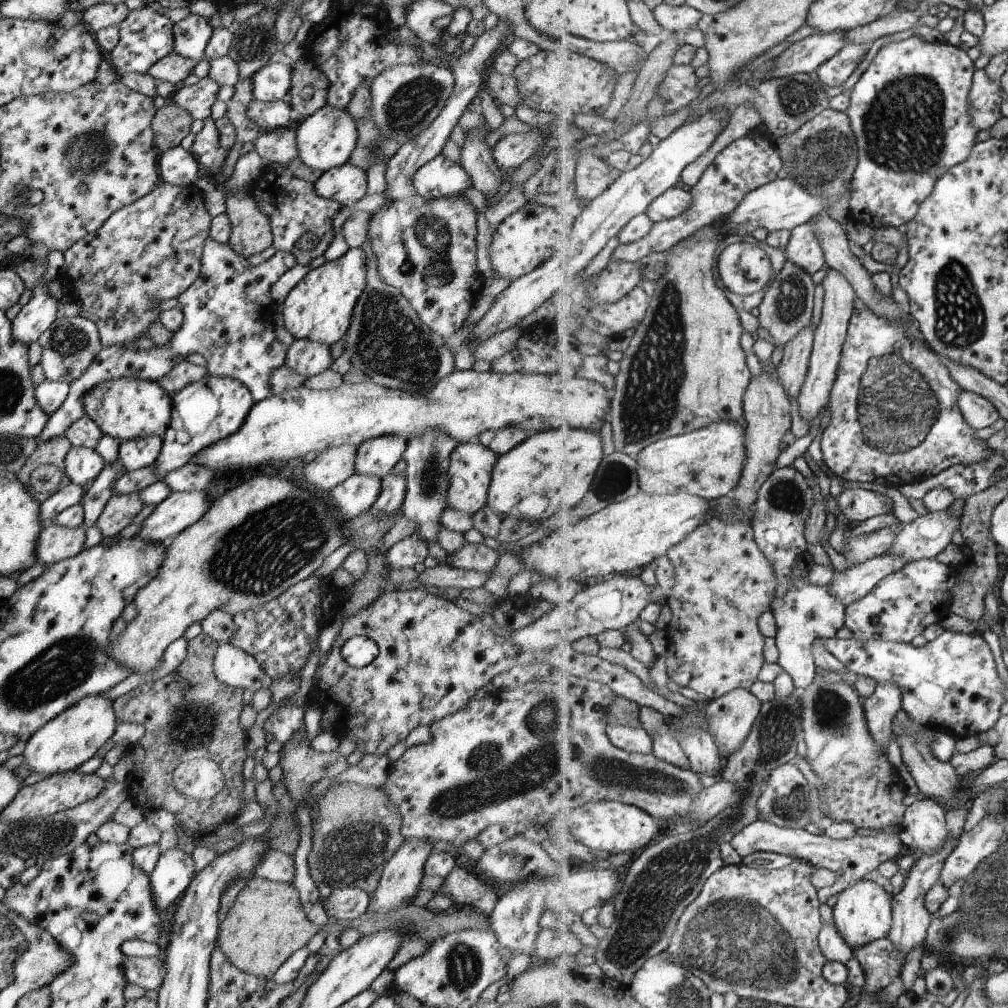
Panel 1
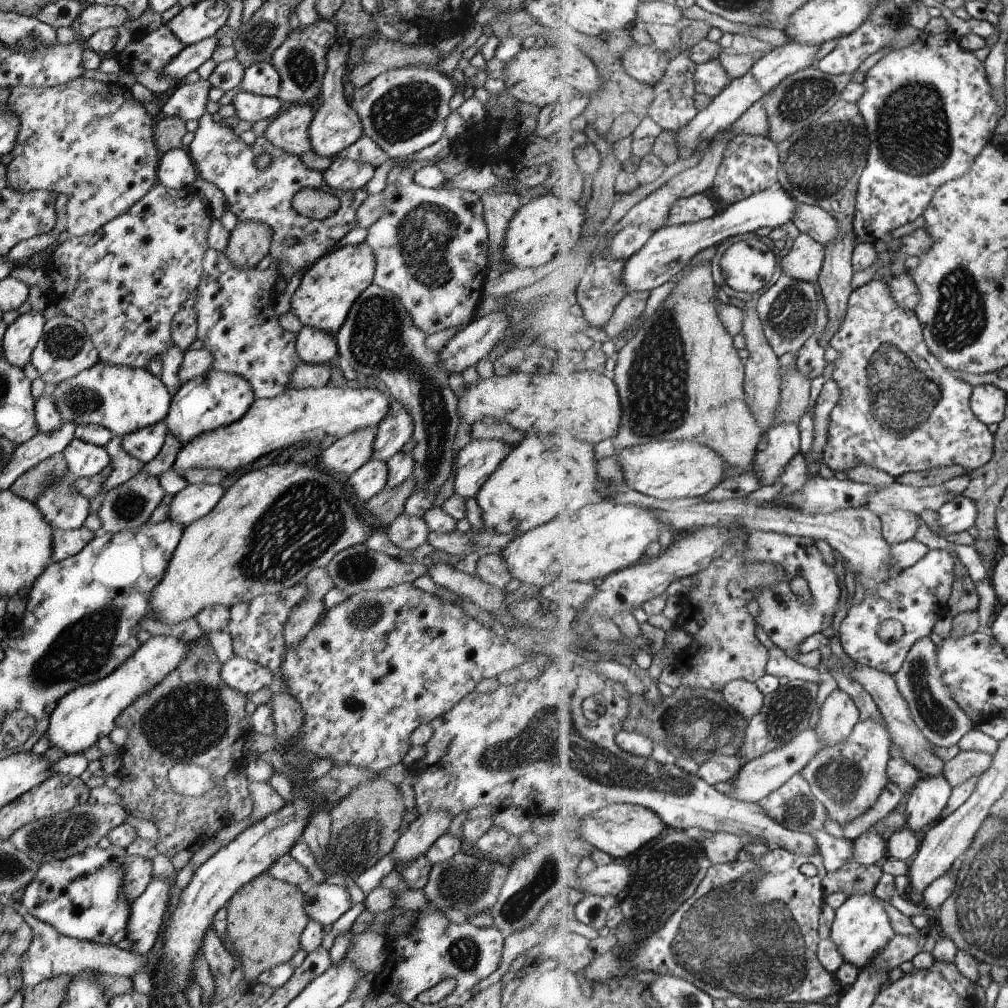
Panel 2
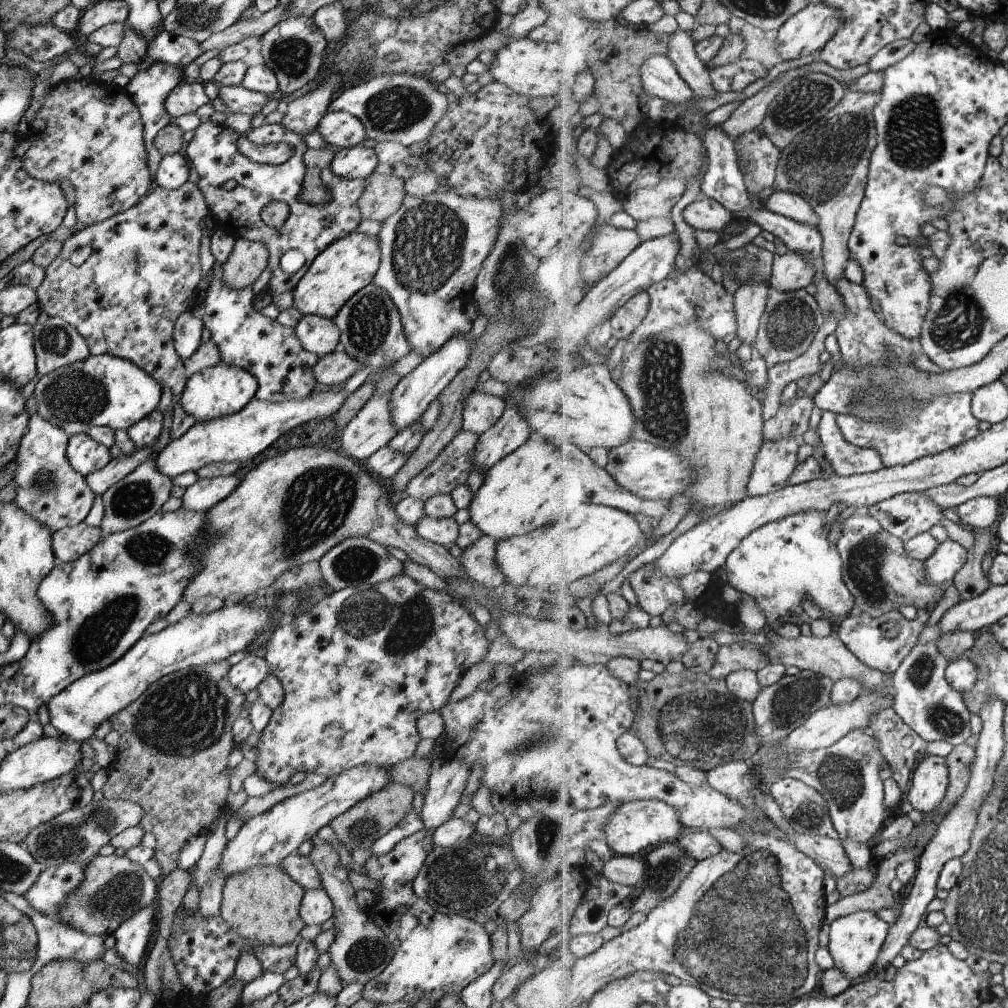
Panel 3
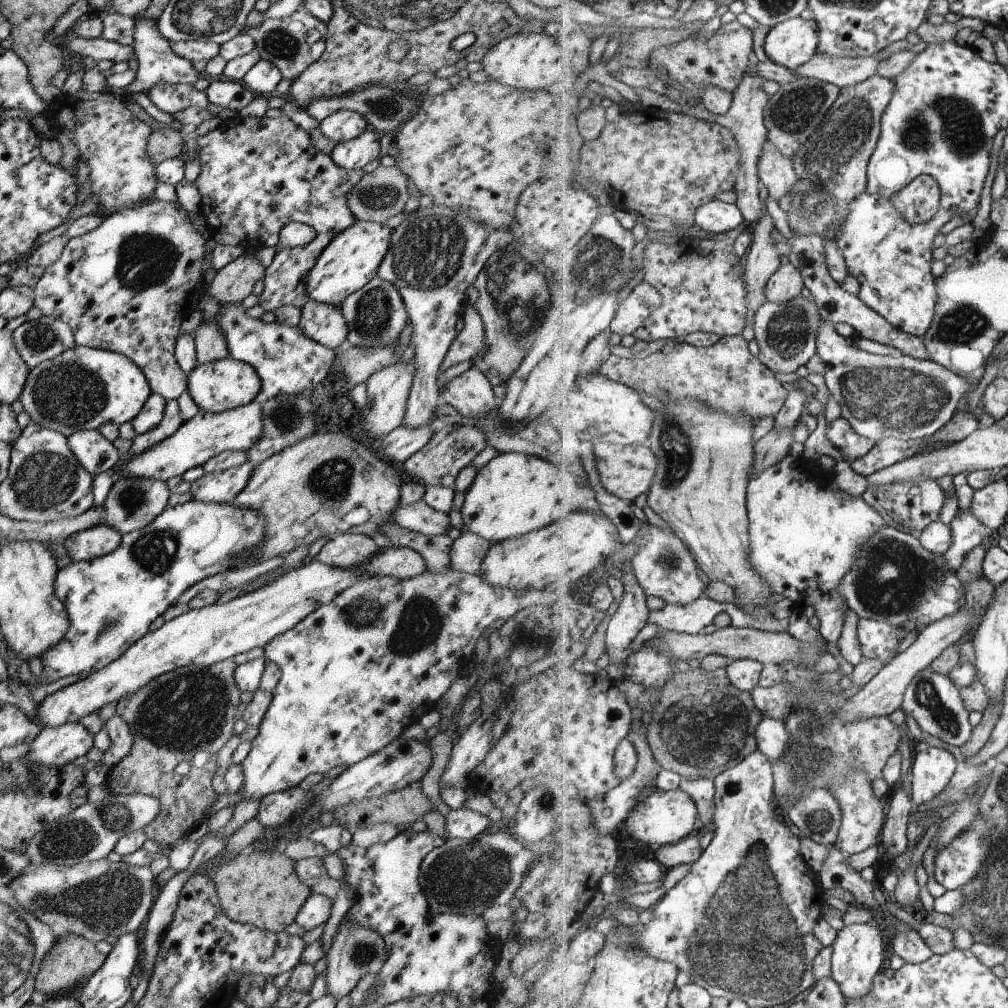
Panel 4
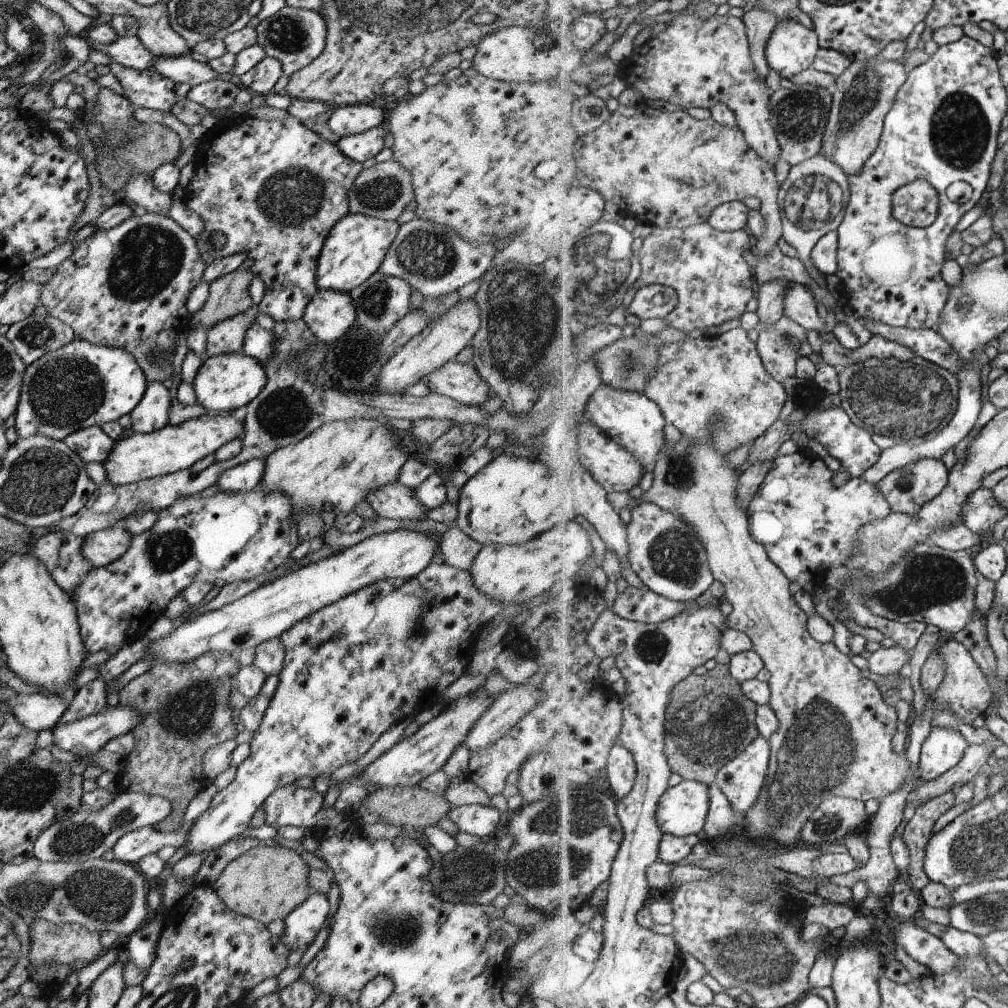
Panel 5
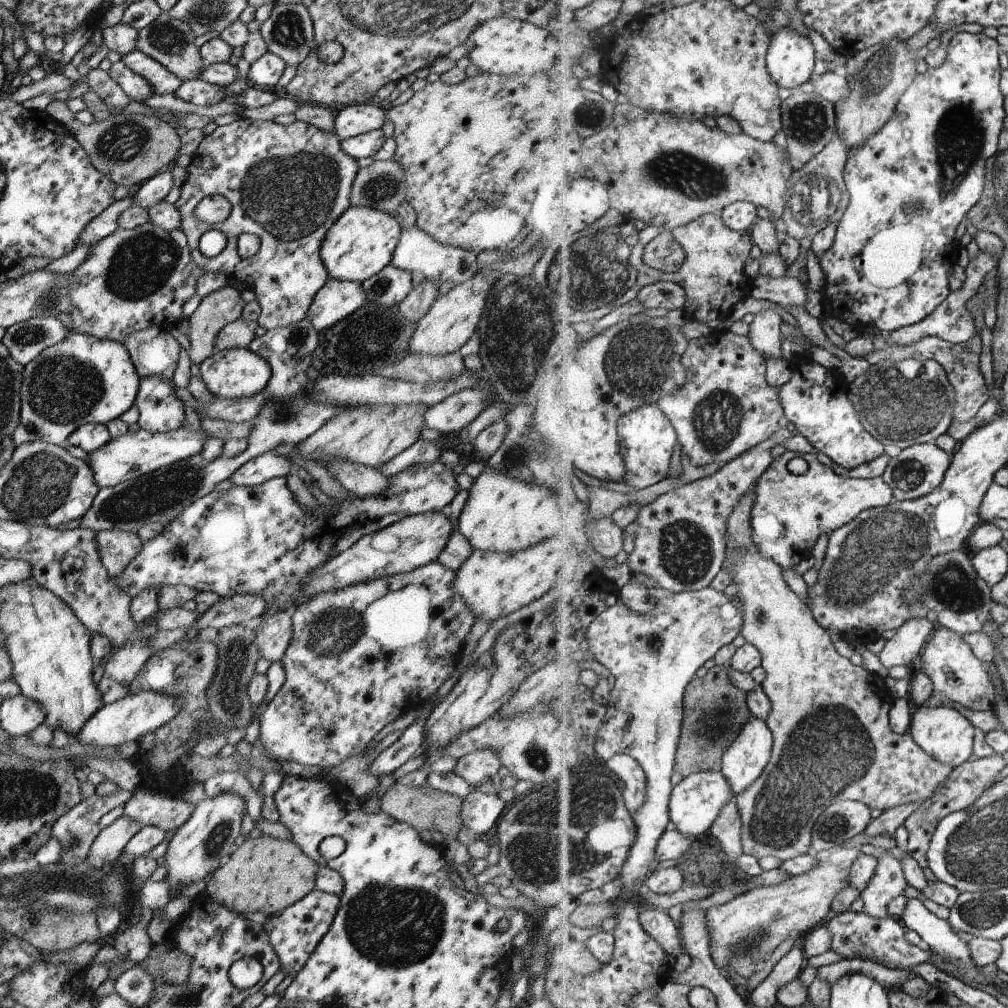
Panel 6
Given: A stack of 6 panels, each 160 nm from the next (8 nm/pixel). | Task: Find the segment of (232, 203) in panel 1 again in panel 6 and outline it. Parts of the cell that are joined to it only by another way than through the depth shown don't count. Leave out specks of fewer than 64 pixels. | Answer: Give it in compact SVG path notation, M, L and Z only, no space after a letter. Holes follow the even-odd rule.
M230 282L220 290L215 290L211 292L211 294L207 294L207 296L201 299L199 306L195 308L193 314L188 317L186 336L188 348L186 349L186 354L188 355L191 365L200 364L203 360L212 356L214 339L219 333L219 330L241 316L241 311L246 303L243 302L240 295L241 292Z

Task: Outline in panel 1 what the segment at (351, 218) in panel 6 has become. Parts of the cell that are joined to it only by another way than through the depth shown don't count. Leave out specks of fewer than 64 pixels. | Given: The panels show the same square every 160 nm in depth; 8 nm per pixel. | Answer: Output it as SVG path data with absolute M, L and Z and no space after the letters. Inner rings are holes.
M361 247L348 248L339 258L309 269L282 302L285 329L294 339L312 340L328 347L337 342L346 333L355 301L365 288L365 277L366 258Z

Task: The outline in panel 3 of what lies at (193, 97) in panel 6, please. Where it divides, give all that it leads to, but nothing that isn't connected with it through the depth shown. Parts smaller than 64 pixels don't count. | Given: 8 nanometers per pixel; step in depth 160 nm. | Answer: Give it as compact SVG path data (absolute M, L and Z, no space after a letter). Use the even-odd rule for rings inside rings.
M220 86L216 95L220 98L229 113L240 112L253 116L268 101L264 94L247 90L243 86Z

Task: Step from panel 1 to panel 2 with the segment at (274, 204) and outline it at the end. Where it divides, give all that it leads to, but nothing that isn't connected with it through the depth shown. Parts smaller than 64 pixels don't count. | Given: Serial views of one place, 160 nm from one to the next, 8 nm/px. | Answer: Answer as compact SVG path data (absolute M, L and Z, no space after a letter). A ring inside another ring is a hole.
M203 113L197 119L197 129L188 145L187 153L197 168L200 178L215 184L224 196L225 208L236 216L237 221L253 221L270 228L268 255L276 263L276 272L286 282L299 270L307 270L321 255L335 246L349 230L355 228L355 211L367 196L366 188L340 191L331 190L319 171L307 168L300 157L274 147L261 134L253 144L247 145L221 123L215 115ZM266 152L271 162L264 170L258 170L253 162L255 156ZM303 187L315 187L331 191L339 199L339 208L323 220L301 216L292 206L293 195ZM285 238L295 238L292 246L283 244Z

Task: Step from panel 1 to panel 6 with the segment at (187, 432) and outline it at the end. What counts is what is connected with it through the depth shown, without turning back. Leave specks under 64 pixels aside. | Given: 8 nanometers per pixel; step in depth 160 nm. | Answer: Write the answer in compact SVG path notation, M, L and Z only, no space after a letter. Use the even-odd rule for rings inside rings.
M246 347L218 351L200 363L201 380L214 398L237 399L258 394L266 388L271 372L267 362Z

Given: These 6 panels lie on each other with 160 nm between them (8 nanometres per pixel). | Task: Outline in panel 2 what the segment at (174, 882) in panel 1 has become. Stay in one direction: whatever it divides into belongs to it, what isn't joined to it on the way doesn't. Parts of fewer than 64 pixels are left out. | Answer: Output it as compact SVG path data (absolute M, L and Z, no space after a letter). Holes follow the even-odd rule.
M152 878L140 896L130 904L124 938L131 943L129 951L132 953L145 957L155 944L170 897L169 888L166 881Z

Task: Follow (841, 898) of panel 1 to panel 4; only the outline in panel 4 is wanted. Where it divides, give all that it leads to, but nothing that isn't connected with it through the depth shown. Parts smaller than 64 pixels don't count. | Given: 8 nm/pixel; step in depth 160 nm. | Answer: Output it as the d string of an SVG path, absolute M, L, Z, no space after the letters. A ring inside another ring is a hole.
M871 922L841 926L832 944L832 977L841 987L847 1001L864 999L874 987L875 977L883 972L885 962L885 942L879 930Z

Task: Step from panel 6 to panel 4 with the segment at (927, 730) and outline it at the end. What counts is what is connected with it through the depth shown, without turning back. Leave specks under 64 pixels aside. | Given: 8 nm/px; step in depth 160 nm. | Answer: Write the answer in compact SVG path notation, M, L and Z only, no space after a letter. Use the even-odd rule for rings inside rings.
M923 746L920 751L916 751L912 764L914 804L925 804L933 800L939 792L943 792L960 766L957 758L943 746Z

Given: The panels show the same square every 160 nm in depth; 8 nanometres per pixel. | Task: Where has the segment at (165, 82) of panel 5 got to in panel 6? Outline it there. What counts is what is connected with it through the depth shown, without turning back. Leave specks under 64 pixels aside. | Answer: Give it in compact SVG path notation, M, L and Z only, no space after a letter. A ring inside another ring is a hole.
M122 61L104 64L104 66L109 78L121 88L128 101L140 102L145 97L153 96L149 82L131 72Z

